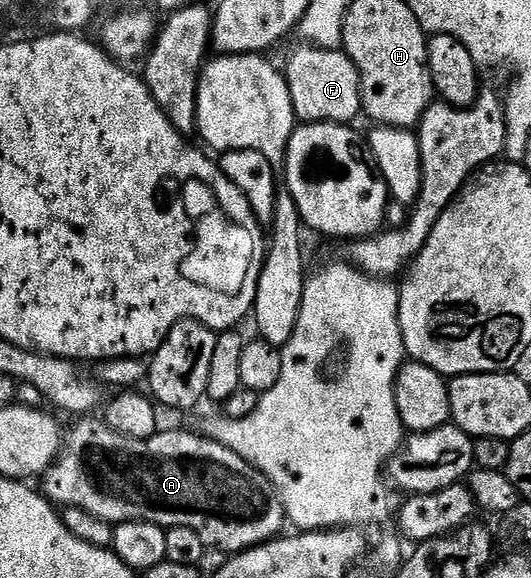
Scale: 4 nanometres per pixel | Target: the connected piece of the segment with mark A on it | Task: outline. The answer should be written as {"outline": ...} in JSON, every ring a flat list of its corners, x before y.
{"outline":[[95,418,76,419,79,421,71,429,69,427,66,429,63,447,59,450,59,457,52,462,50,468,41,477,41,483,43,483,41,491,52,504,63,508,77,506,81,510,89,510,89,514,93,514,113,526,121,522,133,522,134,520,160,524,165,529,173,526,189,526,189,530,197,530,197,534,201,534,201,542,205,547,209,550,220,548,221,551,227,552,223,554,234,554,244,552,246,548,256,548,258,544,266,544,268,540,276,539,284,531,285,513,283,503,280,502,279,495,275,492,273,485,263,477,263,473,254,464,245,462,245,458,241,458,233,450,218,444,216,440,210,439,203,434,194,436,191,432,163,432,163,430,156,431,155,435,150,436,147,440,134,440,128,436,117,434,102,419,91,419]]}

